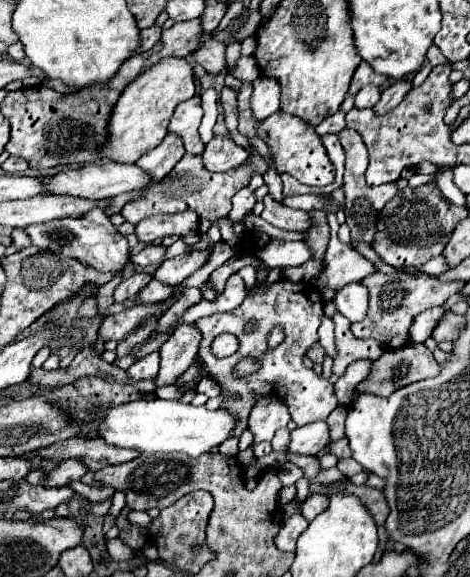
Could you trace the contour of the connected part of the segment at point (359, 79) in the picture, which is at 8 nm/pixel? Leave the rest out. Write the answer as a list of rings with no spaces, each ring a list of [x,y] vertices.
[[[360,63],[358,65],[358,69],[356,69],[356,73],[354,73],[354,77],[352,77],[352,83],[350,83],[350,95],[356,95],[364,85],[384,85],[388,81],[388,77],[384,77],[384,75],[378,75],[378,73],[374,73],[372,71],[372,67],[368,65],[368,63]]]

